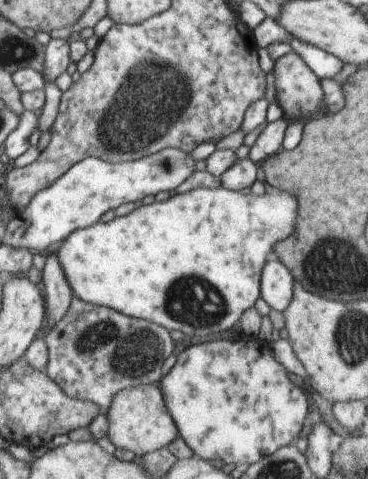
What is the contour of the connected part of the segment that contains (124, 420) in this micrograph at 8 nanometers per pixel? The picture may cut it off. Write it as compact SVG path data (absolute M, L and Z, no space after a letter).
M143 384L118 391L106 411L106 417L110 441L116 448L129 449L135 453L137 459L142 459L144 454L166 448L179 434L166 408L160 388L154 384Z

